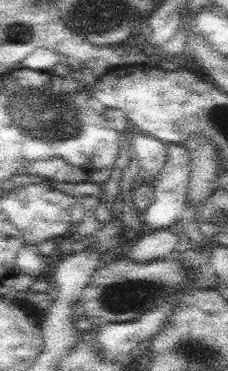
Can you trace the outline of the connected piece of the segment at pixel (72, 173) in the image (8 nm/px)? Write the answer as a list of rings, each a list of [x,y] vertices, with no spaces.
[[[51,157],[50,159],[40,159],[33,161],[33,163],[27,163],[25,173],[68,183],[86,182],[90,175],[83,167],[74,167],[68,163],[67,159],[61,157]]]

